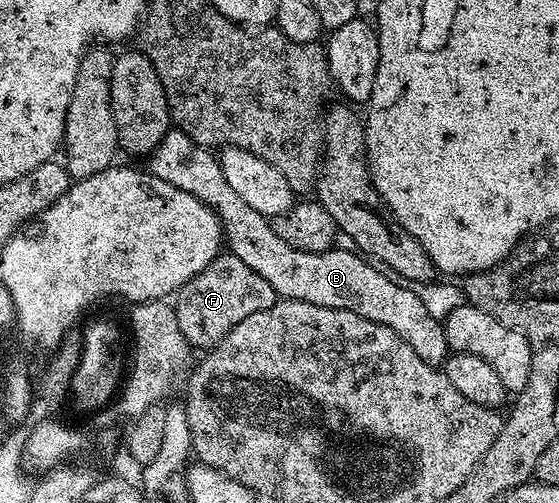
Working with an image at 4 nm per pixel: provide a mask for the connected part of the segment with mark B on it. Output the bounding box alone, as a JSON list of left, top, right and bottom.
[150,128,450,367]

